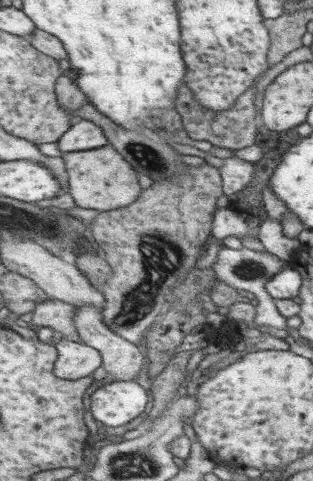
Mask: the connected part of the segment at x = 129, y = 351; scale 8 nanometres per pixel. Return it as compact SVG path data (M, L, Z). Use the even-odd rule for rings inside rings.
M82 306L78 308L73 319L77 333L82 341L94 346L102 354L103 366L109 379L133 381L134 377L142 371L142 367L144 367L142 365L146 361L143 346L138 346L134 342L128 341L125 337L108 328L106 323L104 323L103 310L98 306Z

